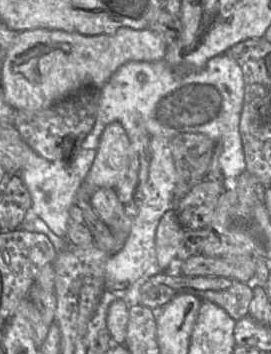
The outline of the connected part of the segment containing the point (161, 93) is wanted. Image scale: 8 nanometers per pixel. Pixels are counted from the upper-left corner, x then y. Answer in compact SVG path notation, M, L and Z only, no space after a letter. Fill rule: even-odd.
M226 53L211 58L199 70L179 71L165 60L127 62L100 88L95 124L81 147L97 151L104 129L113 122L122 124L130 141L142 134L172 139L183 133L202 133L221 147L221 172L225 181L233 181L246 171L239 131L244 94L242 69Z

